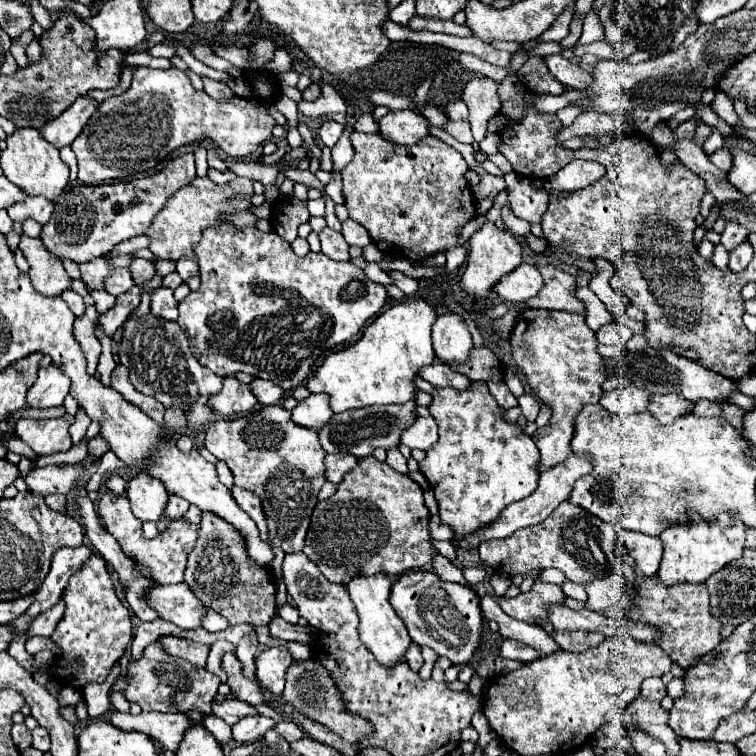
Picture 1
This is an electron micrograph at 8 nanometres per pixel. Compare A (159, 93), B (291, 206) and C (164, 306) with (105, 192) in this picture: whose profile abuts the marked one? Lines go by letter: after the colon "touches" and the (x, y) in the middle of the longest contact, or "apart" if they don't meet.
A: touches (93, 184)
B: apart
C: apart

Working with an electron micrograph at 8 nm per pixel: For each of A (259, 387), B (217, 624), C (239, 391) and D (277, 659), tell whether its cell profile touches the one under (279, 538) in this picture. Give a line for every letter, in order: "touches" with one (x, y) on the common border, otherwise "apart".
A: touches (269, 404)
B: apart
C: touches (238, 415)
D: apart

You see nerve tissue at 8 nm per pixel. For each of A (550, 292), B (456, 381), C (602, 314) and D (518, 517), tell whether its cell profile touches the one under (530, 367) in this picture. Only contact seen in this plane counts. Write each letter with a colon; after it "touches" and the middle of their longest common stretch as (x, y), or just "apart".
A: touches (557, 309)
B: apart
C: touches (588, 325)
D: touches (556, 463)

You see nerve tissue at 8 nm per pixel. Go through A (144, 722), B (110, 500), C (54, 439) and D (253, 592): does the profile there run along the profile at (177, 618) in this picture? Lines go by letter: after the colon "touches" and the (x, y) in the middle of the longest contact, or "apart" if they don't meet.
A: apart
B: touches (169, 584)
C: apart
D: touches (196, 594)

